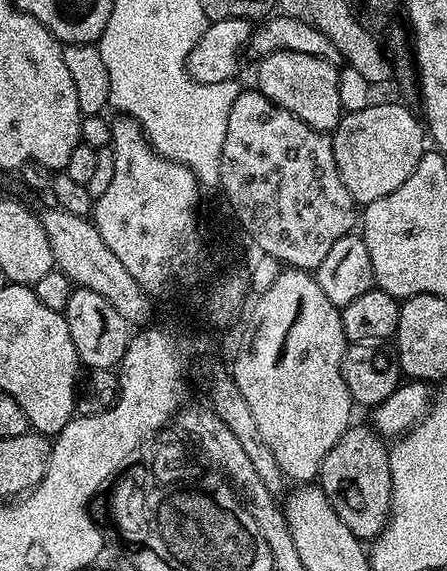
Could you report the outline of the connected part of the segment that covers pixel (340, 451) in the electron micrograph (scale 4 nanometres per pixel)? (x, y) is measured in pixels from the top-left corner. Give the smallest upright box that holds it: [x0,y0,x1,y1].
[317,423,391,539]

